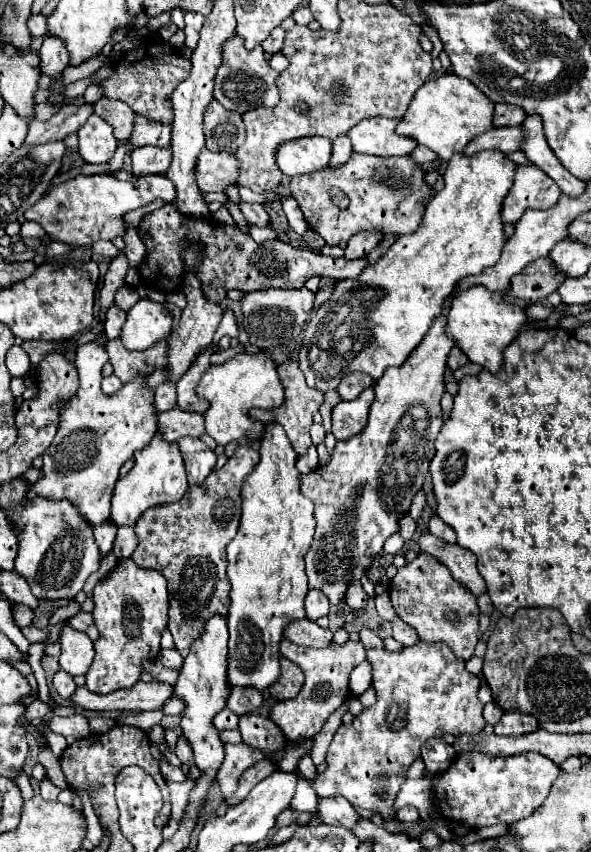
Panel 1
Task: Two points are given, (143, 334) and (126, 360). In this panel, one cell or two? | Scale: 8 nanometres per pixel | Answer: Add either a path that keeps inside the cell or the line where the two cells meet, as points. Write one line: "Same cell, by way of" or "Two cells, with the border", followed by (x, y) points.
Two cells, with the border (119, 338), (120, 342), (123, 342), (123, 345), (128, 350), (145, 351), (151, 345), (170, 336)

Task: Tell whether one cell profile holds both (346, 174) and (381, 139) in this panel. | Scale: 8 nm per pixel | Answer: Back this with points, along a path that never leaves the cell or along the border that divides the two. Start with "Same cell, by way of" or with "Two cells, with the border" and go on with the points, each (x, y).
Two cells, with the border (354, 152), (367, 155), (376, 155), (379, 157), (405, 155), (411, 156)

